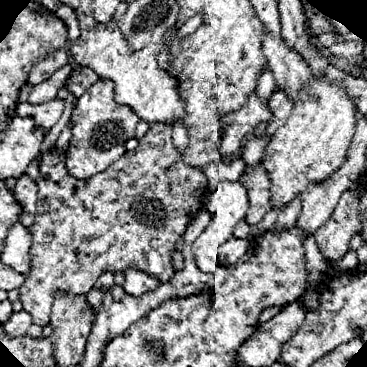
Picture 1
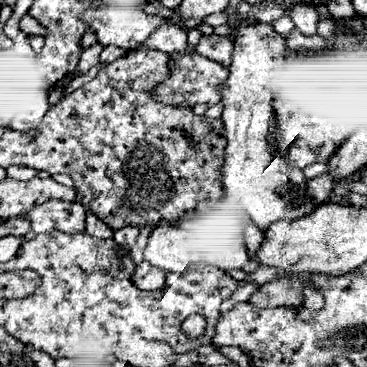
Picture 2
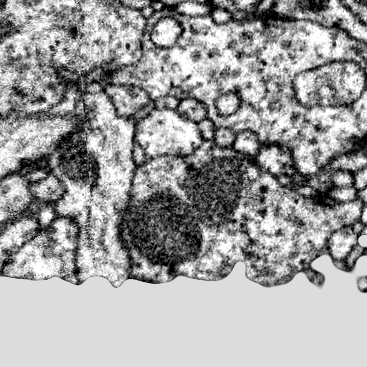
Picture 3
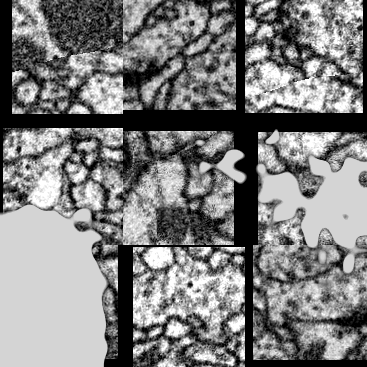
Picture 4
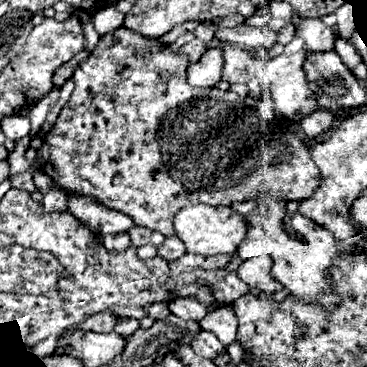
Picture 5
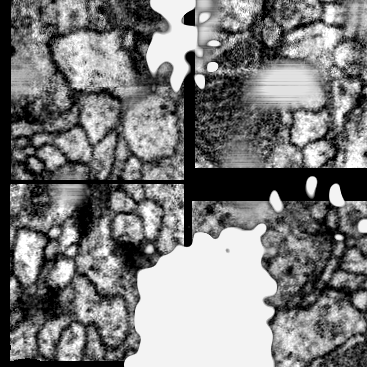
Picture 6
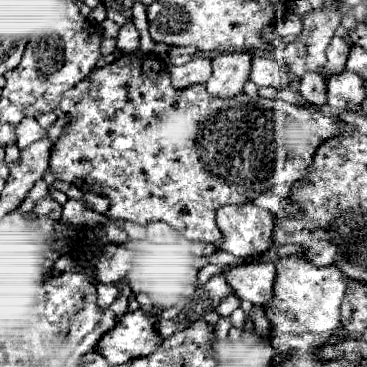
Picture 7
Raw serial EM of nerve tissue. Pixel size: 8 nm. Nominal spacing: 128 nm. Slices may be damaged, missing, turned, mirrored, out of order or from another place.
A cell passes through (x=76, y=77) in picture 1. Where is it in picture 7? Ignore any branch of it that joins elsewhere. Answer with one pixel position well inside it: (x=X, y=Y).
(x=266, y=72)

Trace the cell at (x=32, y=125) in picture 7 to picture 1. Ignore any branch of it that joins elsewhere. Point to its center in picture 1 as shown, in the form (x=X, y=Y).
(x=17, y=253)

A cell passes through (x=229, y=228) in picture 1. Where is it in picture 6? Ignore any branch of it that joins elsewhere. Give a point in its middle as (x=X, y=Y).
(x=150, y=126)

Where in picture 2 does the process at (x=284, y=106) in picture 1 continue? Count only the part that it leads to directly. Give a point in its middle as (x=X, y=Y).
(x=320, y=187)

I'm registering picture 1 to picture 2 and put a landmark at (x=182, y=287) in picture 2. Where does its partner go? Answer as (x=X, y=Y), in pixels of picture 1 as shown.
(x=266, y=247)

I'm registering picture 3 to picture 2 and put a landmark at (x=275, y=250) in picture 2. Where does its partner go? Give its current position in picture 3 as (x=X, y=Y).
(x=94, y=112)

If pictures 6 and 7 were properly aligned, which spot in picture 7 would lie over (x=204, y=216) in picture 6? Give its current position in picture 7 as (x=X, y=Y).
(x=168, y=170)

